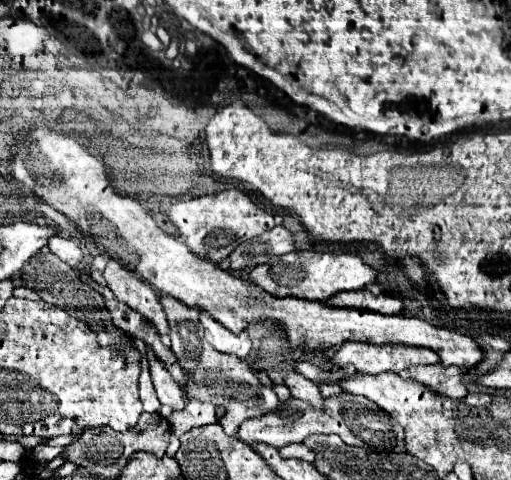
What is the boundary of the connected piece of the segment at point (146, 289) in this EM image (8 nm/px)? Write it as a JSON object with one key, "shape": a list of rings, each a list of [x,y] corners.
{"shape":[[[111,259],[107,263],[103,277],[105,277],[107,287],[113,291],[117,301],[123,301],[131,309],[135,309],[137,313],[141,313],[143,317],[153,321],[159,335],[169,333],[167,317],[161,309],[161,303],[157,299],[155,289],[149,283],[145,283],[141,277],[137,277],[137,273],[133,273],[131,269],[125,269],[115,259]]]}

